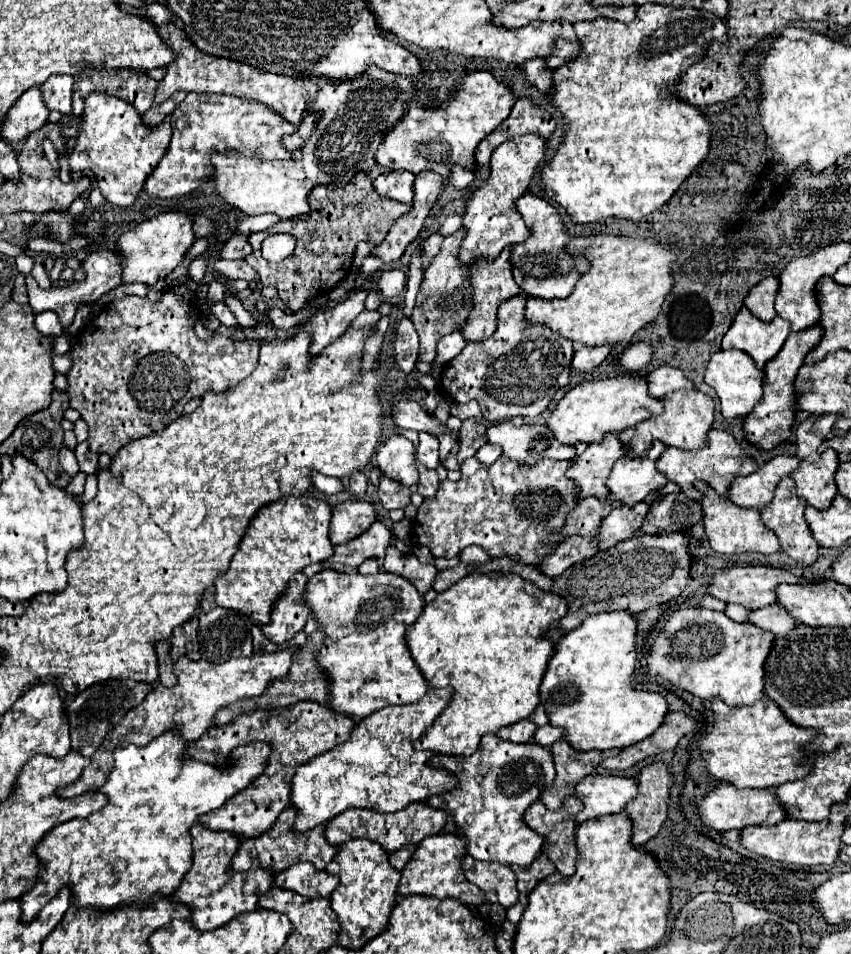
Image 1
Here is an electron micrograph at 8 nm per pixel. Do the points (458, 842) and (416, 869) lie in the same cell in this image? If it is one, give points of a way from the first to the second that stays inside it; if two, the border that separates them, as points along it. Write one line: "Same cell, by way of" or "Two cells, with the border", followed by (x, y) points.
Same cell, by way of (443, 859)

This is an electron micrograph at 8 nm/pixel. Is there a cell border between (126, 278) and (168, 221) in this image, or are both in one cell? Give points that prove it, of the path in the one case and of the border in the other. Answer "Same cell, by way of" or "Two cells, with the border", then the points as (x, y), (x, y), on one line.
Same cell, by way of (156, 255), (172, 231)

